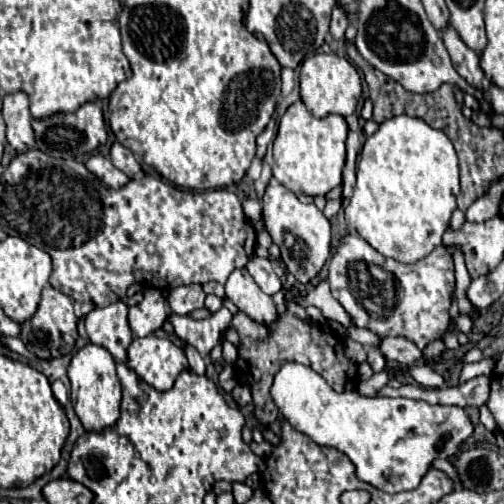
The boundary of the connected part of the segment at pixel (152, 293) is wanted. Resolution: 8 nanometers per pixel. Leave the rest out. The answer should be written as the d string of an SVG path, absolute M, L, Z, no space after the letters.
M147 288L141 306L129 306L129 326L135 336L149 336L167 320L169 310L163 292Z

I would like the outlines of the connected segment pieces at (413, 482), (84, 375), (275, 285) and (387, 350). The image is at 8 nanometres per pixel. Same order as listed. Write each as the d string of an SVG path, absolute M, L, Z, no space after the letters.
M285 364L273 380L271 396L279 406L281 414L295 426L299 432L305 432L319 446L331 446L349 456L355 466L355 474L359 480L389 492L405 492L415 490L421 478L433 466L433 460L445 458L453 460L461 452L461 444L473 434L473 422L459 406L431 406L425 400L409 400L409 398L381 398L381 396L363 396L359 392L335 392L313 368L303 364Z
M97 344L83 346L71 358L69 380L71 380L71 402L85 430L93 430L93 432L103 430L117 422L119 404L121 404L121 384L117 378L115 358L103 346L97 346Z
M253 256L251 258L251 262L247 264L247 270L249 270L249 274L253 276L253 280L261 286L261 290L265 292L265 294L275 294L275 292L279 292L281 290L281 280L277 278L277 274L273 272L273 266L271 266L271 262L267 260L267 258L259 258L259 256Z
M383 338L381 352L385 354L387 362L399 362L403 366L413 366L417 360L423 358L423 350L415 346L415 342L407 338Z

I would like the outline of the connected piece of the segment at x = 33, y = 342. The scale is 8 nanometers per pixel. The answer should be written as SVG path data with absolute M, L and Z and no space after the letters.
M47 284L43 288L37 312L29 320L21 322L19 326L21 326L19 338L23 340L29 352L33 352L37 358L43 358L43 360L61 358L73 350L77 340L77 316L73 312L73 300Z

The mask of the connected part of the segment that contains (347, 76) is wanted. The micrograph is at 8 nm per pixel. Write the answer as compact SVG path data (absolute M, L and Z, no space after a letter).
M313 54L301 64L301 100L309 108L309 112L317 118L323 118L327 114L341 114L351 116L357 108L357 102L363 94L363 84L357 68L337 54Z

